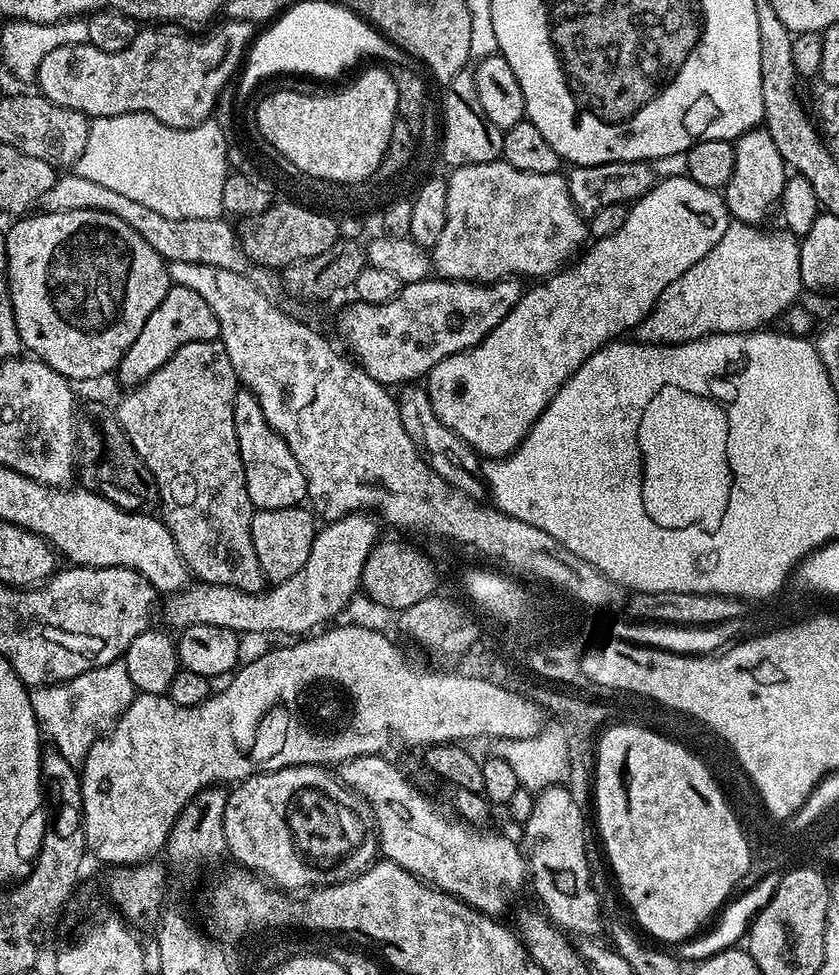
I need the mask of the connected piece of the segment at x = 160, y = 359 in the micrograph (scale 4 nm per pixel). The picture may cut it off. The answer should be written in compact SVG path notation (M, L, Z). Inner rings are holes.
M172 284L166 298L158 302L158 310L154 310L154 314L146 318L142 334L138 334L130 350L126 350L122 362L116 367L115 379L120 379L125 389L135 388L143 380L148 380L150 374L161 368L182 346L190 342L214 340L219 334L218 318L214 318L214 310L210 310L209 304L199 294L194 294L194 290Z

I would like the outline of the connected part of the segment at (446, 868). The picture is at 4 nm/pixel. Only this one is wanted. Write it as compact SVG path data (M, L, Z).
M377 754L374 756L359 756L353 760L345 760L343 764L339 765L338 768L338 779L347 786L350 790L354 790L360 795L367 804L372 808L372 816L374 817L374 831L378 837L378 852L383 859L394 862L398 866L402 866L410 874L417 876L419 880L423 880L425 884L430 884L432 887L437 888L440 892L450 894L454 898L458 898L463 904L468 904L474 910L478 910L484 916L490 916L493 918L503 917L503 912L507 910L508 903L519 894L523 888L526 888L526 881L529 879L530 873L528 870L528 861L525 853L522 851L521 845L516 844L512 840L507 840L504 836L495 836L494 833L488 832L490 830L477 830L475 827L471 827L468 824L461 822L459 819L447 816L444 812L439 812L390 761L387 760L387 755Z

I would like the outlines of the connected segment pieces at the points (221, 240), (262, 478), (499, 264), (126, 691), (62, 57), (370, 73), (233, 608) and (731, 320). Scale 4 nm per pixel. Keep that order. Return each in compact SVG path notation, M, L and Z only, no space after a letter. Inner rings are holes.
M75 170L67 174L57 175L54 186L46 190L40 199L39 207L45 212L65 212L66 210L102 210L106 214L114 214L114 218L122 218L130 230L142 234L150 246L165 262L198 262L218 266L226 270L244 272L250 261L240 248L238 232L235 227L227 224L227 219L221 218L166 218L166 214L158 214L150 210L150 206L142 206L142 202L133 202L126 195L118 194L114 190L94 182L91 178L82 178Z
M237 391L234 398L234 430L238 434L246 490L250 494L253 509L282 510L303 505L308 494L308 483L302 474L302 466L298 466L298 458L290 454L290 446L286 446L286 442L273 430L270 422L266 422L262 406L258 406L250 391Z
M501 158L452 168L449 173L446 176L446 226L442 226L438 242L430 249L432 267L439 279L493 284L496 280L524 276L547 278L559 272L585 247L584 240L589 239L588 226L572 200L567 179L560 172L526 174L526 170L514 170L514 166Z
M123 659L84 671L62 683L44 685L29 693L31 709L34 710L35 720L39 722L41 733L53 743L53 749L62 754L64 760L75 766L83 763L96 740L111 731L135 695Z
M225 19L223 23L209 36L179 36L176 32L155 32L152 29L155 27L148 26L145 32L137 31L126 50L117 52L98 50L98 46L89 43L58 46L58 50L50 50L42 58L34 84L40 87L39 95L50 102L78 110L89 118L145 112L171 128L193 128L213 115L222 88L233 83L254 39L254 26L250 22Z
M387 67L368 68L349 88L341 92L332 92L329 96L304 96L300 92L276 92L272 100L256 112L257 133L262 134L270 146L281 149L300 163L300 168L310 168L327 172L337 178L355 178L364 176L366 170L375 171L384 158L384 148L390 142L391 128L398 121L396 107L398 94L394 91L394 82Z
M365 512L329 521L317 531L306 565L293 577L277 581L263 592L240 591L221 584L190 586L165 599L164 616L178 630L190 625L214 625L237 634L278 632L302 636L311 633L316 626L342 614L357 595L366 558L380 536L377 525Z
M741 220L729 221L718 245L701 262L696 262L685 274L666 286L652 307L651 314L634 329L635 339L643 344L685 344L718 333L757 331L769 325L766 323L774 318L779 319L795 305L795 299L804 288L801 282L799 241L789 232L782 234L770 236L757 225L743 223Z

